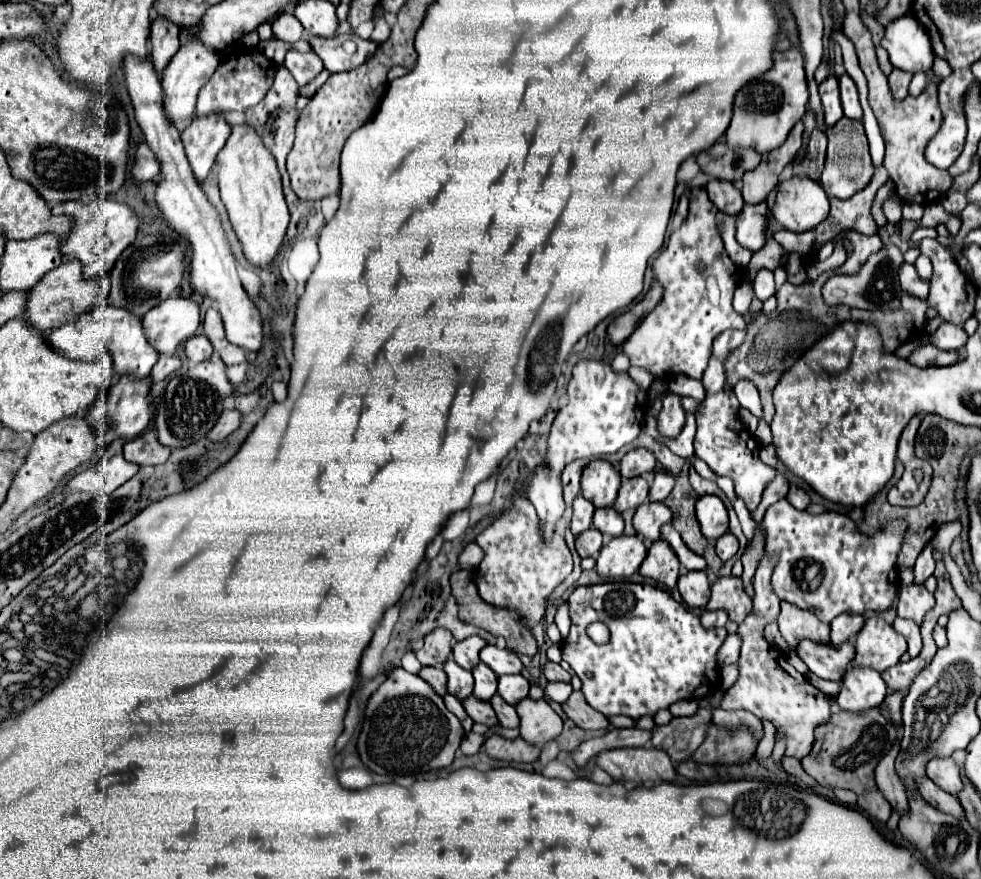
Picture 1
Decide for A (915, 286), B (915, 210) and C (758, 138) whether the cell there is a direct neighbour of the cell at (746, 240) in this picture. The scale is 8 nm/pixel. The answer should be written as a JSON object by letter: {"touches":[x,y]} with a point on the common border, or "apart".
{"A":"apart","B":"apart","C":"apart"}

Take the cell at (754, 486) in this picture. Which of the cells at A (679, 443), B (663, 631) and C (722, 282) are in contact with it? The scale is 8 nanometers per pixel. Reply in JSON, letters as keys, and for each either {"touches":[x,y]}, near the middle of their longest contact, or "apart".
{"A":{"touches":[694,434]},"B":"apart","C":{"touches":[712,346]}}

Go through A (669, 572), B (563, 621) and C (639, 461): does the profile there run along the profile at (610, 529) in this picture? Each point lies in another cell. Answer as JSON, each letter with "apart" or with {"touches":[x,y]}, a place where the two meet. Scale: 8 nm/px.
{"A":"apart","B":"apart","C":"apart"}

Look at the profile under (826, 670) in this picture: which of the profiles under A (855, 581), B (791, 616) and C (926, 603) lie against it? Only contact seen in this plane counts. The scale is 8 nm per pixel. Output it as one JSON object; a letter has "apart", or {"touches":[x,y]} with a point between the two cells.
{"A":"apart","B":{"touches":[800,657]},"C":"apart"}

